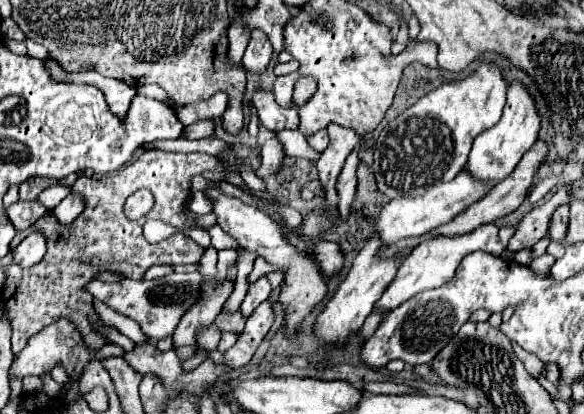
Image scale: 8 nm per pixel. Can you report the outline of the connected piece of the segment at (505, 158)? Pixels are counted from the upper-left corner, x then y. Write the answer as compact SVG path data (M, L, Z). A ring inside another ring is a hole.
M513 82L507 90L507 104L505 104L501 120L493 128L489 128L485 134L475 138L465 170L473 178L493 188L515 170L521 156L535 144L537 134L539 134L539 114L535 110L535 102L521 82Z

